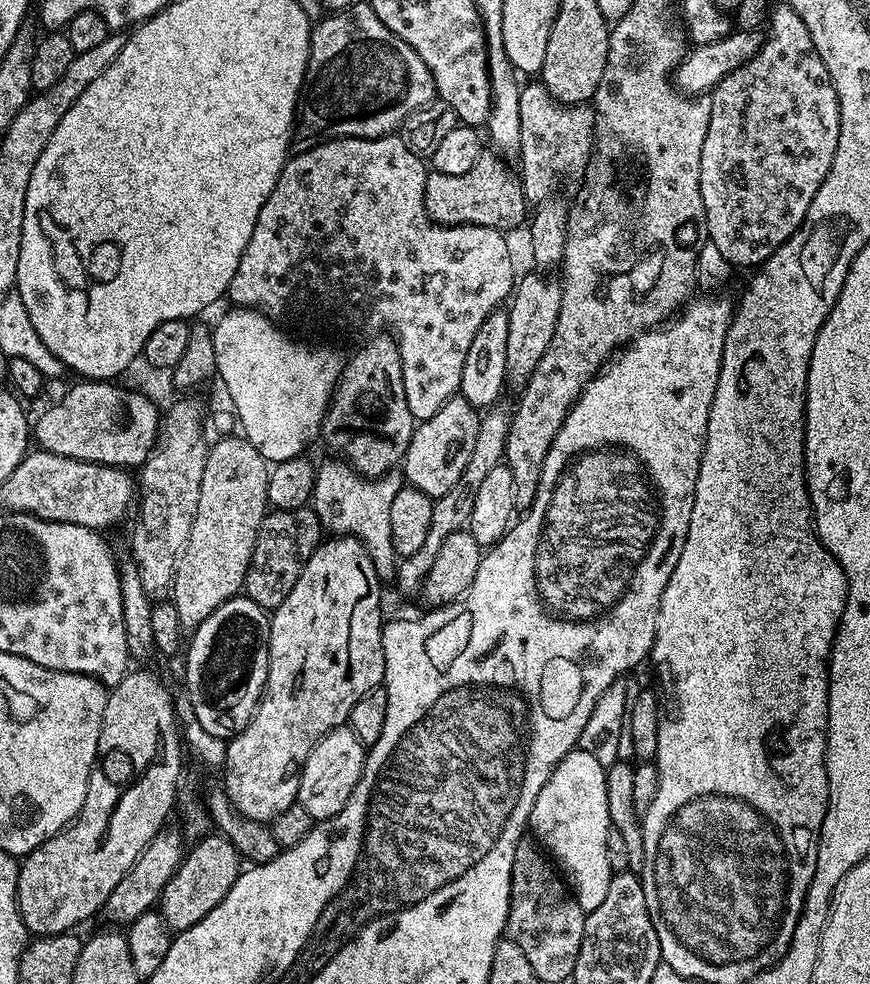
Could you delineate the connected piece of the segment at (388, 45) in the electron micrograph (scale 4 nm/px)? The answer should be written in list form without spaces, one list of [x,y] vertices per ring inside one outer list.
[[[353,2],[349,8],[343,10],[333,11],[331,14],[328,14],[328,17],[325,18],[324,21],[319,25],[318,23],[313,27],[312,37],[310,38],[310,50],[308,51],[308,69],[306,70],[306,74],[304,75],[304,85],[302,86],[302,90],[300,91],[300,102],[298,105],[298,140],[301,140],[301,145],[308,146],[313,142],[319,141],[321,137],[325,141],[334,140],[334,139],[378,139],[380,136],[390,136],[393,135],[399,129],[400,125],[404,123],[404,119],[407,118],[410,113],[414,110],[418,110],[419,108],[425,108],[428,104],[431,104],[433,100],[437,99],[436,87],[434,86],[434,78],[430,74],[430,70],[426,70],[426,62],[422,62],[422,58],[418,58],[418,54],[414,54],[414,50],[410,50],[410,46],[406,46],[406,42],[402,42],[402,38],[398,38],[395,36],[389,29],[382,23],[382,21],[378,18],[378,14],[374,14],[374,10],[372,9],[371,3],[364,2],[364,4],[360,4],[360,2]]]

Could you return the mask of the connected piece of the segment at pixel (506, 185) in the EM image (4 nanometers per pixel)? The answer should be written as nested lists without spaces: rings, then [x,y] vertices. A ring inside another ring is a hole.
[[[482,154],[474,167],[466,174],[438,174],[429,171],[425,178],[425,209],[433,224],[473,224],[487,228],[509,230],[522,225],[526,220],[526,201],[520,185],[520,177],[515,171],[507,172],[495,155]]]

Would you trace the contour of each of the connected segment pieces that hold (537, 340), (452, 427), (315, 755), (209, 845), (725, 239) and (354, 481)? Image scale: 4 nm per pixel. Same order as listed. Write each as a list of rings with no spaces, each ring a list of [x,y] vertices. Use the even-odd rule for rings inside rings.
[[[536,270],[521,280],[519,277],[506,304],[506,384],[509,389],[523,390],[530,382],[538,362],[542,362],[542,354],[546,354],[546,346],[550,346],[550,338],[554,338],[554,326],[558,326],[560,284],[546,277]]]
[[[462,395],[451,396],[429,420],[421,420],[412,429],[410,446],[402,461],[402,476],[411,487],[423,496],[444,496],[462,478],[466,462],[470,462],[470,453],[474,450],[474,441],[478,438],[478,426],[481,413]]]
[[[341,726],[330,730],[315,744],[300,770],[300,785],[297,801],[310,814],[313,821],[328,820],[354,794],[354,786],[358,786],[358,778],[364,773],[364,757],[366,746],[354,734],[354,730]]]
[[[208,834],[201,837],[194,845],[196,846],[193,849],[191,847],[187,851],[179,870],[175,872],[160,895],[159,914],[166,922],[169,931],[176,934],[185,932],[186,929],[194,927],[201,921],[229,893],[230,887],[233,886],[242,871],[242,858],[237,854],[236,847],[228,841],[226,836]]]
[[[780,2],[776,9],[770,12],[770,19],[766,24],[766,39],[760,49],[738,70],[734,70],[725,80],[721,80],[710,93],[710,126],[706,126],[706,142],[702,142],[702,174],[700,175],[700,189],[702,190],[702,206],[706,210],[707,239],[722,253],[733,266],[752,264],[759,266],[784,245],[806,220],[806,210],[810,210],[810,202],[814,194],[818,194],[818,186],[826,178],[830,166],[834,162],[834,150],[838,150],[838,130],[840,129],[840,111],[838,110],[838,94],[834,90],[834,82],[818,54],[814,50],[814,42],[810,38],[810,30],[806,30],[806,22],[798,18],[798,14],[786,2]]]
[[[347,462],[319,465],[313,482],[310,506],[321,525],[336,536],[353,536],[364,545],[374,562],[374,570],[381,581],[388,582],[396,575],[398,557],[390,542],[390,506],[402,487],[399,475],[389,474],[369,478],[360,475]]]

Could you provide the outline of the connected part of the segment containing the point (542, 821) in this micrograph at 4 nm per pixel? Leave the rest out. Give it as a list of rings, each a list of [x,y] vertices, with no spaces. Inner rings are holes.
[[[577,746],[558,762],[558,766],[554,766],[546,786],[538,790],[538,802],[534,802],[530,810],[528,828],[539,847],[566,877],[572,895],[585,914],[597,910],[605,901],[606,890],[614,875],[606,854],[606,834],[611,827],[606,770],[594,754],[586,754],[586,750]]]

